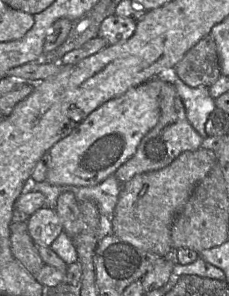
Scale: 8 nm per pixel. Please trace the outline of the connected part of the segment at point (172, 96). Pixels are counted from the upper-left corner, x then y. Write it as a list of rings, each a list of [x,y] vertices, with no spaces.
[[[165,75],[155,78],[163,81],[160,89],[160,118],[156,126],[142,138],[135,154],[113,174],[123,185],[135,175],[163,169],[182,153],[201,148],[203,137],[189,123],[175,86],[166,80]]]

